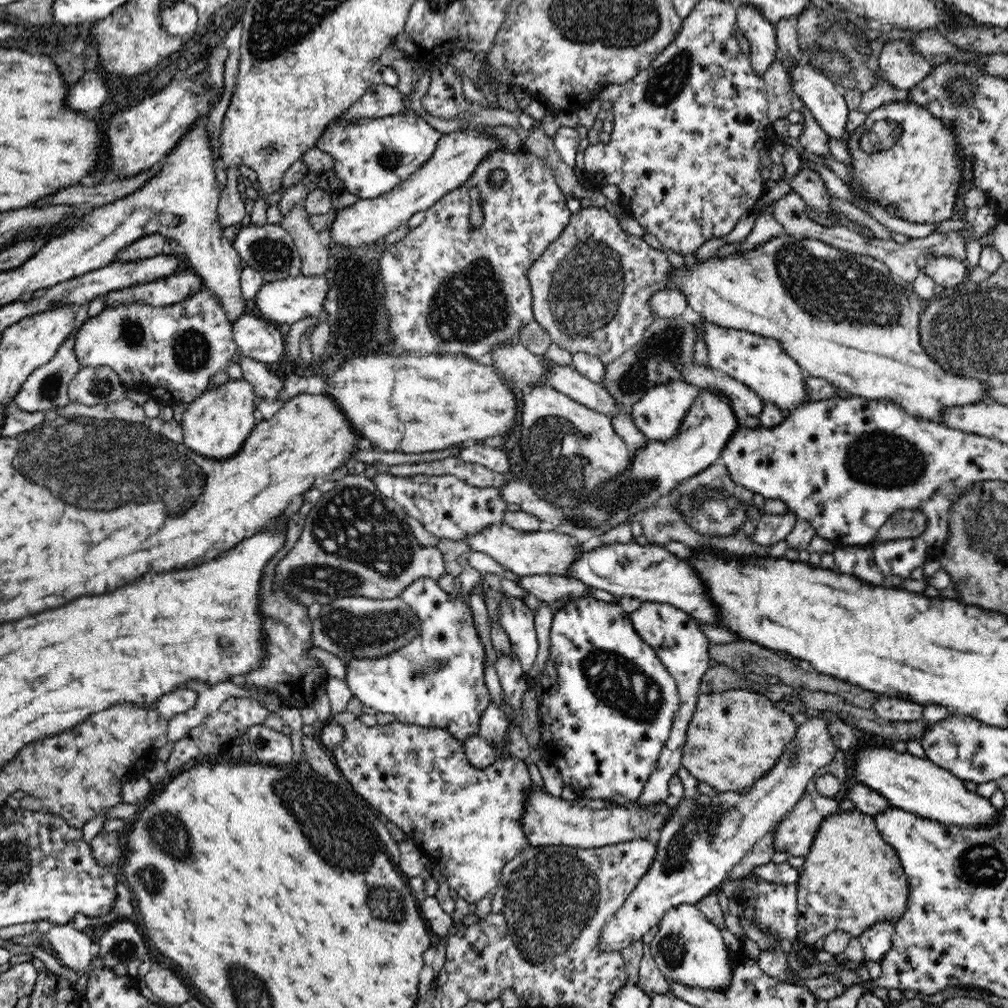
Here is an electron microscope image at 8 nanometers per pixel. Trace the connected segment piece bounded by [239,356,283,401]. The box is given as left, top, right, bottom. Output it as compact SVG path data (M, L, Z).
M250 357L239 360L243 377L254 387L258 400L275 401L282 390L282 378L276 373L270 373L266 363L255 361Z

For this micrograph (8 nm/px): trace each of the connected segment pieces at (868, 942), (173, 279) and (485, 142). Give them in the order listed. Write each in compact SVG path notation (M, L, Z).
M883 920L875 922L858 936L865 953L864 962L882 962L882 958L892 946L894 929L894 923Z
M188 268L180 273L168 276L158 281L146 284L136 284L130 288L108 292L105 306L118 303L144 303L156 307L176 304L193 292L199 291L204 286L202 280Z
M468 128L466 132L456 130L442 135L432 156L404 182L382 196L359 199L358 202L338 210L332 226L328 228L331 244L328 248L335 245L356 249L383 243L384 238L407 224L416 212L425 212L440 202L448 192L463 185L472 176L480 161L496 149L506 150L498 141L488 139L486 135L478 135L474 128Z

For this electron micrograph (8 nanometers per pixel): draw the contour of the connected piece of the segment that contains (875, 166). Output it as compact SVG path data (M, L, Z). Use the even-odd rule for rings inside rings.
M909 100L894 101L875 108L872 112L867 114L866 120L858 128L854 129L845 140L846 148L852 157L852 163L849 166L852 182L848 184L849 187L852 192L860 196L860 198L877 204L878 206L882 206L890 216L895 216L896 218L900 218L910 223L934 224L949 220L954 214L956 196L958 196L958 187L962 184L962 178L964 178L962 175L962 166L960 165L963 158L961 157L960 149L957 147L953 135L954 133L951 124L946 124L945 122L938 120L935 116L932 116L930 112Z

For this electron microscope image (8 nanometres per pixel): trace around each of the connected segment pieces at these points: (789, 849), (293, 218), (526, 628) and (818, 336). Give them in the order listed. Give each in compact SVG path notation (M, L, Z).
M815 778L810 779L798 804L780 820L773 832L775 852L805 857L824 820L842 812L838 801L839 798L822 796L817 791Z
M303 203L295 205L277 224L284 228L295 242L302 261L302 275L320 277L328 271L328 248L322 246L319 233L309 223Z
M505 597L500 603L499 622L508 634L511 650L528 673L536 662L538 639L534 629L535 612L520 597Z
M792 235L776 236L776 238L767 241L764 246L760 246L760 248L756 247L754 250L750 250L750 252L744 252L744 254L734 253L722 257L722 259L718 259L716 255L713 255L705 260L705 262L694 264L694 266L672 267L670 284L667 286L668 288L681 290L685 294L687 306L690 306L694 312L698 312L706 321L716 323L721 327L752 332L753 334L776 340L782 345L782 349L788 353L788 356L791 356L807 375L827 380L834 386L849 392L852 397L860 396L870 400L885 399L894 405L901 406L913 417L934 420L936 422L941 422L941 412L944 409L967 404L991 402L991 398L987 396L989 388L987 388L985 382L962 376L954 376L950 371L946 370L944 365L940 366L926 353L926 349L922 348L922 343L920 343L920 315L916 313L910 301L908 301L906 289L892 278L892 274L886 264L870 255L850 254L817 239L799 239Z

